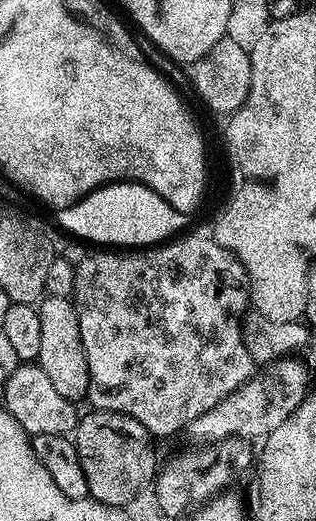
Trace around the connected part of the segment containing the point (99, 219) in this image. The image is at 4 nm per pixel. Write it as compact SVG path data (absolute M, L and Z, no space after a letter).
M114 182L59 211L60 226L88 242L105 242L108 248L151 248L185 229L186 216L149 186L138 182Z

